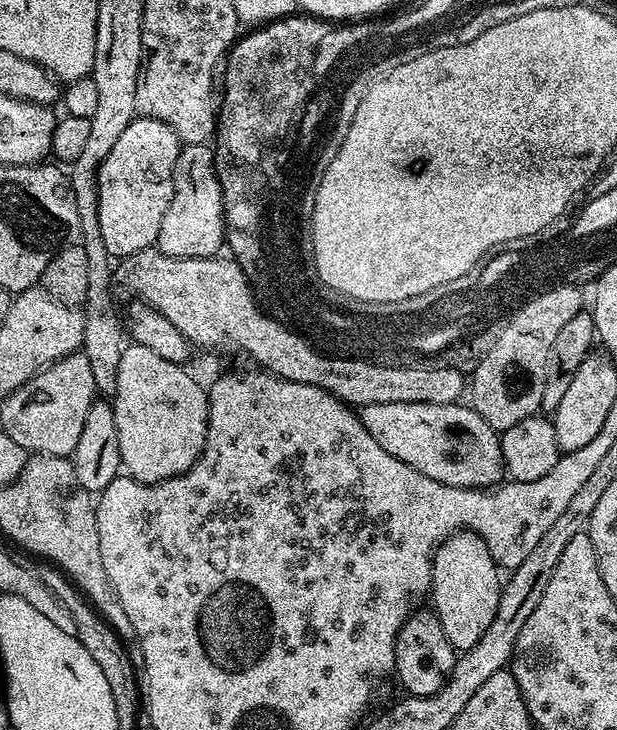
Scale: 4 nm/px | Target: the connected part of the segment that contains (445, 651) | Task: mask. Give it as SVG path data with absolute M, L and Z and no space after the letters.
M413 611L404 625L400 628L400 633L396 639L396 667L394 669L395 679L400 679L400 684L405 688L408 696L433 696L442 690L447 682L449 674L454 670L458 650L446 638L446 630L442 630L442 622L436 616L435 611L428 612Z

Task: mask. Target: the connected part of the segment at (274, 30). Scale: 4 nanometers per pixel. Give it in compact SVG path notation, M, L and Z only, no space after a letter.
M293 14L249 32L252 32L249 36L241 35L232 45L222 72L224 92L222 88L218 127L214 133L214 163L216 172L224 172L224 180L228 180L228 172L236 172L236 160L256 160L256 156L261 156L260 148L264 148L264 145L276 145L276 148L280 148L280 144L286 143L284 136L294 127L298 110L304 101L305 93L308 92L308 78L304 74L306 68L310 67L312 47L320 41L321 34L325 32L325 21L311 14Z

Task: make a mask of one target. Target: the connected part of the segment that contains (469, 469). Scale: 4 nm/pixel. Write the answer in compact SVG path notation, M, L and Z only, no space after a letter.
M386 402L385 404L365 404L359 409L361 422L370 430L370 438L394 458L406 462L414 470L434 478L451 488L483 488L491 490L501 483L505 475L504 459L500 449L500 432L483 420L471 406L463 403L427 404L426 402Z

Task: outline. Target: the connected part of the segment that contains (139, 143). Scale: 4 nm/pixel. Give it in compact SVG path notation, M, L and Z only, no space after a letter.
M137 118L122 130L122 138L114 142L114 150L106 154L99 175L98 226L109 257L132 258L155 245L158 230L162 230L162 218L166 218L174 194L174 170L181 147L170 126Z

